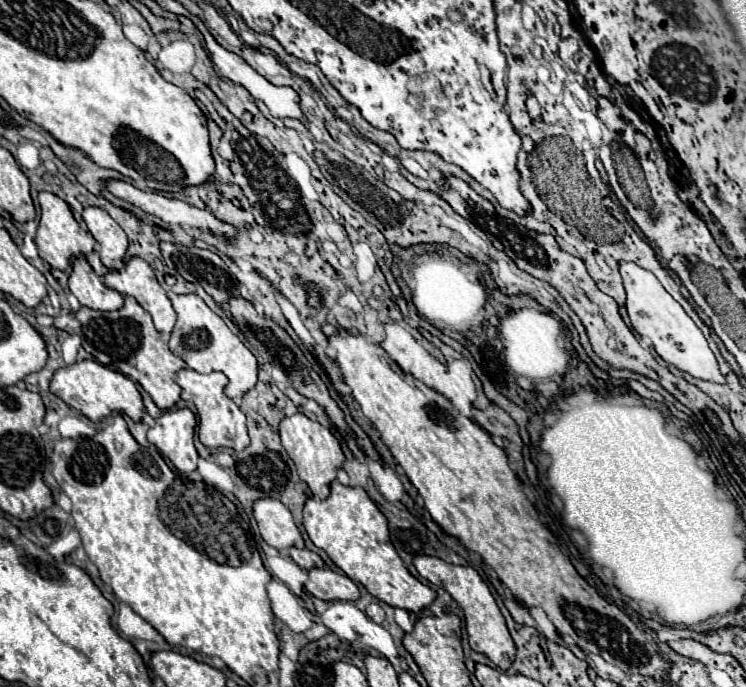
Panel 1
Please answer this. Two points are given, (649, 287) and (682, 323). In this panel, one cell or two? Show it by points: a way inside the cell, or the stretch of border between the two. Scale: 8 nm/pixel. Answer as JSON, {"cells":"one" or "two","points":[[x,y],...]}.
{"cells":"one","points":[[668,305]]}

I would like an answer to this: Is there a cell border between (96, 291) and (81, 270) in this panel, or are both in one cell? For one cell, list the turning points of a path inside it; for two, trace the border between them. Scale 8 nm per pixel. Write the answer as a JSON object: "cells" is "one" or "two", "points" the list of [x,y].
{"cells":"one","points":[[93,291]]}

